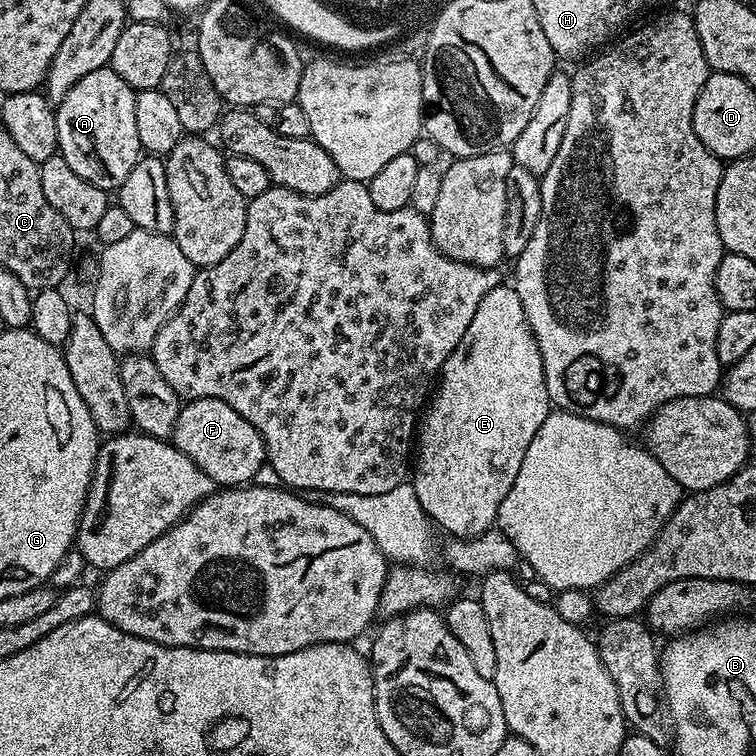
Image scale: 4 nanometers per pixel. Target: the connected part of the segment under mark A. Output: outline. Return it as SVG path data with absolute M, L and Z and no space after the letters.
M105 66L86 74L73 86L70 94L55 105L58 126L58 154L70 162L74 174L82 174L86 182L105 190L119 190L126 182L126 174L134 170L140 161L142 149L138 142L138 129L134 123L134 98L136 92L110 66Z

